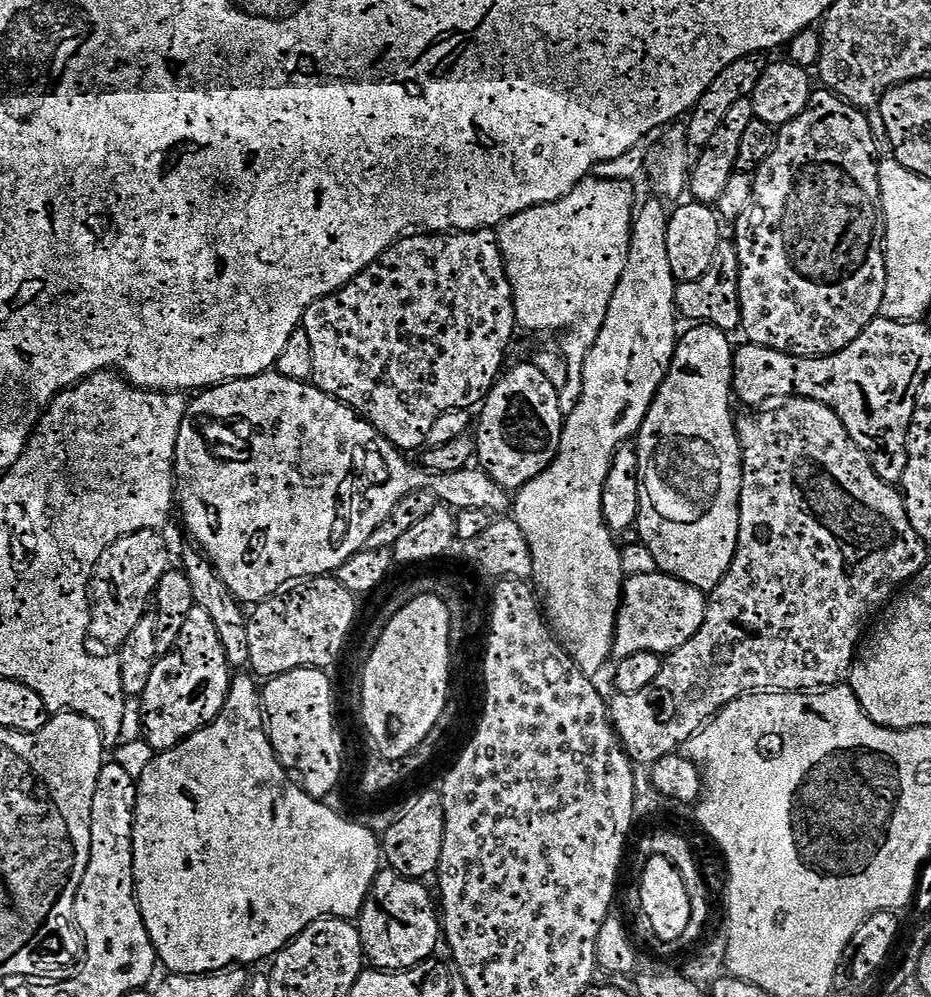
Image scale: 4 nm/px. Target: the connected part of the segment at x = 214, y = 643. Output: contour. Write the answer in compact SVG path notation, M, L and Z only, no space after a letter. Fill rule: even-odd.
M192 608L190 618L186 618L186 626L182 626L182 634L172 651L163 653L154 664L154 674L150 674L150 682L146 682L146 690L139 701L144 711L143 735L148 743L157 750L172 748L214 722L226 702L232 677L222 638L218 638L218 626L214 626L214 618L210 618L206 610Z

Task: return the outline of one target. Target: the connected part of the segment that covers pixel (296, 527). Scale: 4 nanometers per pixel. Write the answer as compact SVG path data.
M269 370L263 372L260 376L246 376L243 380L230 380L227 384L215 385L201 391L197 396L200 397L196 401L193 399L189 403L188 410L184 414L184 421L180 427L178 442L176 443L176 470L174 476L178 481L178 508L179 511L180 508L184 511L184 524L192 531L193 538L197 540L193 541L199 545L204 555L215 564L217 572L226 582L228 589L232 591L232 595L245 605L255 606L268 596L275 596L289 582L299 582L308 579L310 576L335 574L351 556L364 551L368 547L370 534L374 534L374 530L378 530L378 526L382 526L382 522L386 522L386 518L390 518L390 510L394 510L394 506L401 498L411 492L428 488L429 484L431 491L436 494L437 501L443 502L453 510L481 508L484 512L496 512L492 514L507 513L504 512L507 508L509 511L509 489L503 488L498 482L491 480L479 467L469 466L457 472L442 472L433 475L431 484L428 482L429 473L419 463L416 463L417 465L408 464L407 458L404 457L407 455L399 448L389 447L387 449L388 481L376 480L371 484L370 481L356 476L356 472L352 467L363 458L364 448L368 448L368 452L372 456L376 456L380 452L381 441L378 439L376 428L363 416L359 416L353 408L349 408L348 405L341 402L341 400L337 400L334 396L327 396L321 388L317 388L311 382L286 378L275 370Z

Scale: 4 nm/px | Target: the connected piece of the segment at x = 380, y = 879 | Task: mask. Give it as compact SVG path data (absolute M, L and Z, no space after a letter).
M382 870L376 876L372 888L368 891L368 901L358 917L360 937L364 943L364 954L369 961L372 960L377 969L389 972L403 972L405 968L413 968L429 959L436 948L436 943L442 940L442 920L438 915L438 908L432 905L432 896L424 889L425 885L418 880L411 880L391 870Z

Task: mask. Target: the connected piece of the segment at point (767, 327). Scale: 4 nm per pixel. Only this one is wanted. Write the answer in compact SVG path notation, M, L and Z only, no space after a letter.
M813 91L806 110L802 110L798 118L794 118L777 131L774 154L770 154L770 158L766 158L766 162L762 162L762 166L756 169L752 205L734 221L734 243L740 263L740 328L747 343L788 352L792 356L829 356L850 346L850 342L854 342L854 338L858 338L858 334L862 334L862 330L866 330L866 326L870 326L870 322L880 316L882 298L886 294L884 222L878 182L880 160L878 155L876 156L876 136L872 133L868 116L867 111L848 104L834 92Z

